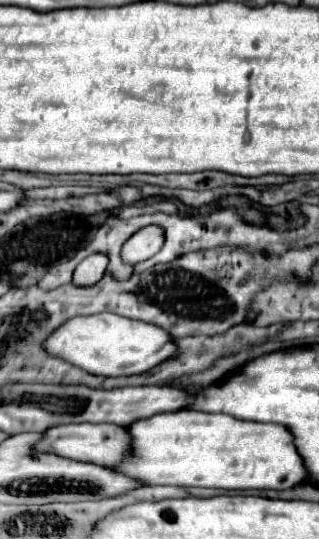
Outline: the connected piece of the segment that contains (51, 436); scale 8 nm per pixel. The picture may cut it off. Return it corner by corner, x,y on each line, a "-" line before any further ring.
81,423
81,425
57,425
43,433
43,441
35,445
35,453
43,453
43,449
51,449
51,453
59,453
59,457
71,457
73,461
91,461
95,465
113,465
129,451
129,435
125,427
111,423

